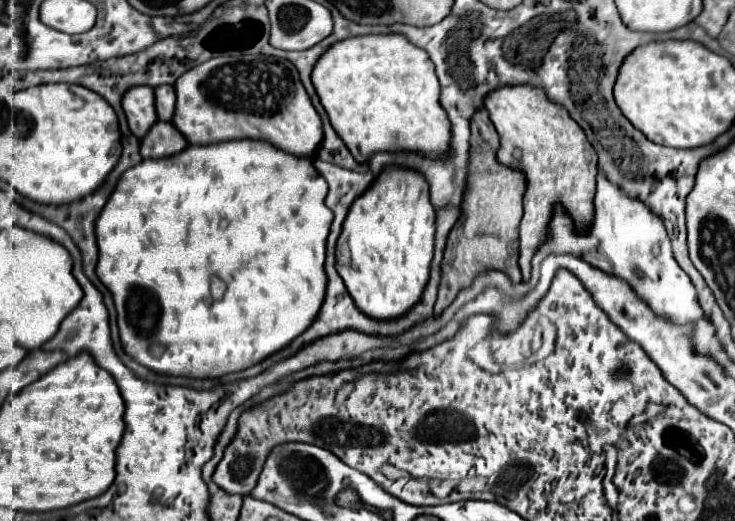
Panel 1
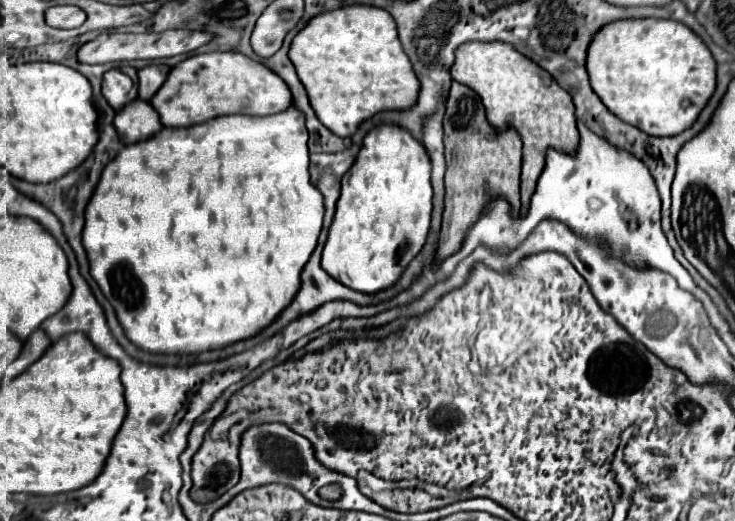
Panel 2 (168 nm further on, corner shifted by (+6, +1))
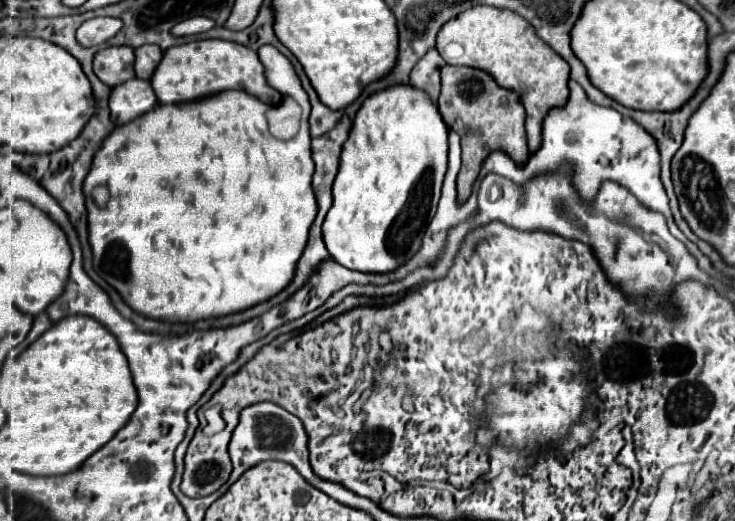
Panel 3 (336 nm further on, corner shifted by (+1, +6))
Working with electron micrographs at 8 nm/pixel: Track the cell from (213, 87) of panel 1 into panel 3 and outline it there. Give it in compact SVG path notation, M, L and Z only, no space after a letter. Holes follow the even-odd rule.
M193 40L167 48L163 60L151 76L151 86L161 104L189 102L223 90L247 90L271 106L281 102L281 94L273 88L267 88L263 64L257 52L229 40Z

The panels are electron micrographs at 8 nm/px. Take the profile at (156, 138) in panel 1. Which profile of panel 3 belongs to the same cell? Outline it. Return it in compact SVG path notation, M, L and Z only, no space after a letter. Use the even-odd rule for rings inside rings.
M137 76L113 86L109 94L109 110L113 124L125 124L141 116L141 112L149 112L155 104L157 100L151 82L141 80Z

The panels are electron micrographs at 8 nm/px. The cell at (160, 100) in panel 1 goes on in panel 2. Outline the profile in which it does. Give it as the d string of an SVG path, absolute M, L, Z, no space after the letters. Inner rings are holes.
M148 65L148 67L140 69L138 71L140 99L142 101L150 101L158 93L158 89L164 85L168 73L170 73L168 65Z

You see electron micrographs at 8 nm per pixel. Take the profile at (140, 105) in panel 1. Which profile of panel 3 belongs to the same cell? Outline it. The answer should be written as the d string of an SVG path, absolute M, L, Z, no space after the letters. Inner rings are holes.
M109 46L95 54L93 70L99 80L107 86L115 86L119 82L131 80L133 74L133 60L135 50L131 46Z

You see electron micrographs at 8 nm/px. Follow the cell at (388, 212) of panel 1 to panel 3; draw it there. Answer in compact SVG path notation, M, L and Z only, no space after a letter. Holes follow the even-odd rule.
M395 84L365 98L343 144L339 172L333 182L333 206L323 222L323 240L329 254L345 268L359 272L389 272L407 262L419 250L427 224L437 210L447 172L447 152L449 126L423 90L411 84Z

